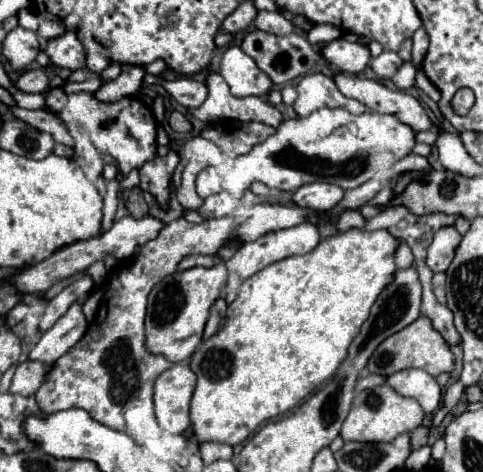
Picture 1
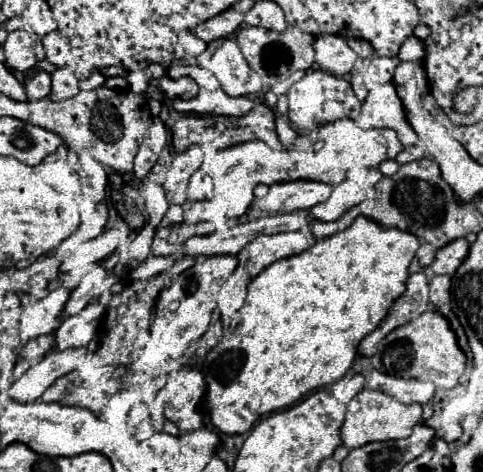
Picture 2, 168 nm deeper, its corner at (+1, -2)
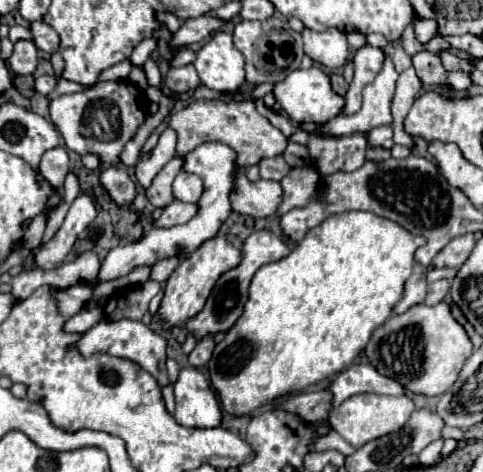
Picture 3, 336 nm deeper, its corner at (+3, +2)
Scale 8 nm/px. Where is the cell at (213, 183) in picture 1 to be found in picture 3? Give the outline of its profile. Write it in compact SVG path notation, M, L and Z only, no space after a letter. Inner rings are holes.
M179 172L177 174L177 178L173 182L173 196L175 196L175 200L195 204L201 194L203 194L203 180L199 176L187 174L187 172Z

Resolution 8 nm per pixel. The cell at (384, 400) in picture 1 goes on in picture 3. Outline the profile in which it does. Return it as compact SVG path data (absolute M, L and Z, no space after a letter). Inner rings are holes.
M357 394L345 400L329 414L329 422L335 432L339 432L353 448L361 448L363 444L377 440L385 434L397 432L405 426L409 414L415 410L409 396L379 396L379 394Z

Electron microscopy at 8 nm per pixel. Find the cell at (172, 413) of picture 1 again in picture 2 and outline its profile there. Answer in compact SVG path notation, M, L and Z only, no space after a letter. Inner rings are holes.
M181 366L177 372L171 372L165 386L165 420L177 424L183 432L204 427L205 416L197 408L203 386L203 376L197 368Z

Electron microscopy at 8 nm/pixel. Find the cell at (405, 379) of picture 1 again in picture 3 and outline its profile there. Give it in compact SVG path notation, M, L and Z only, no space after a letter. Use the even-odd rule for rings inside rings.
M351 364L325 390L333 394L331 398L333 408L337 408L343 400L355 394L365 394L365 392L391 394L391 396L403 394L403 386L397 380L381 376L371 364Z

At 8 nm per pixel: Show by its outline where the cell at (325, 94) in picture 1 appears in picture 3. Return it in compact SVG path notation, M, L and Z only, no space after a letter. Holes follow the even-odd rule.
M311 66L309 70L293 70L283 82L277 82L273 88L275 100L281 104L281 108L289 114L293 122L327 122L335 118L343 108L343 98L331 90L329 74L325 74L321 68Z

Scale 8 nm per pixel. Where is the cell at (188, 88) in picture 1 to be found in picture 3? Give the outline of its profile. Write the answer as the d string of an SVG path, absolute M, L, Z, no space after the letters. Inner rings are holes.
M187 64L187 66L171 68L169 74L167 74L167 78L165 78L165 84L173 92L187 92L191 88L197 88L199 86L199 76L197 76L195 66Z

